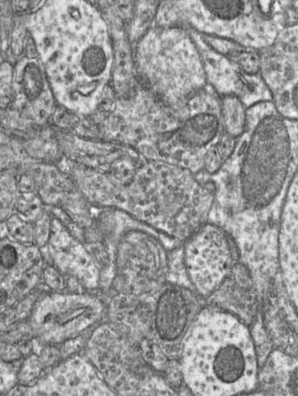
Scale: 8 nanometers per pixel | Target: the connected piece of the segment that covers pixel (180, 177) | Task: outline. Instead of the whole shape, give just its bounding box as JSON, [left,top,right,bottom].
[68,161,214,247]

